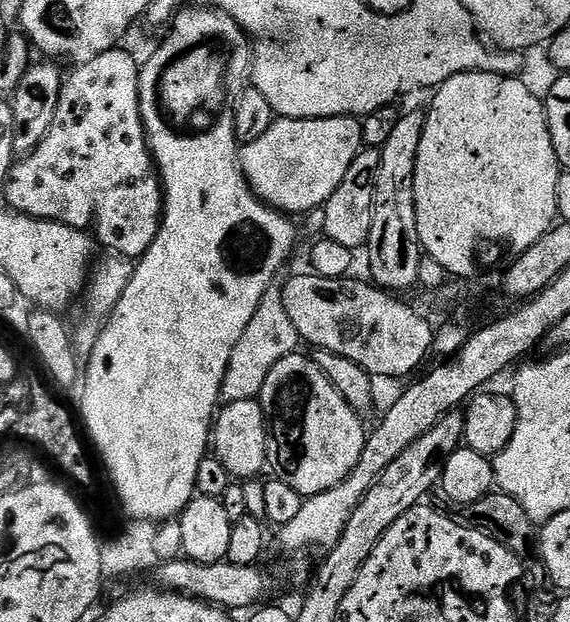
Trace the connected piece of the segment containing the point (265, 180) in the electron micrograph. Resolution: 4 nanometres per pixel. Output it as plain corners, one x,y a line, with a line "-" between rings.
277,117
253,142
240,146
240,167
252,193
281,214
297,216
319,211
342,184
350,164
365,149
361,119

